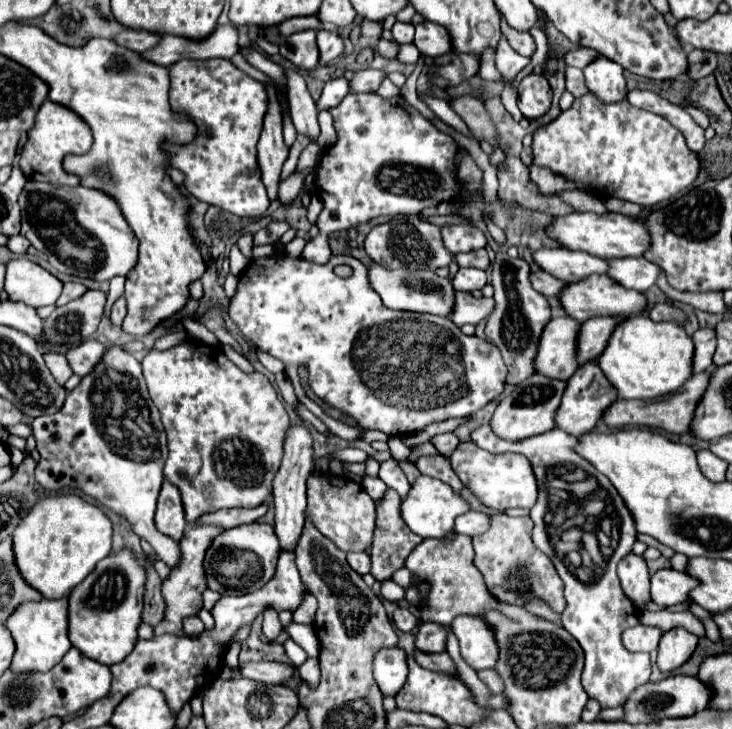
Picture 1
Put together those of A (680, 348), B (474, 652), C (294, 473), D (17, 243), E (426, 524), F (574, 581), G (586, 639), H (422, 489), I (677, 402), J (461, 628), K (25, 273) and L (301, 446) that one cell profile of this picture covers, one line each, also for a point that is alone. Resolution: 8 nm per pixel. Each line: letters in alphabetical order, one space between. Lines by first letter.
A
B J
C L
D
E H
F G
I
K

